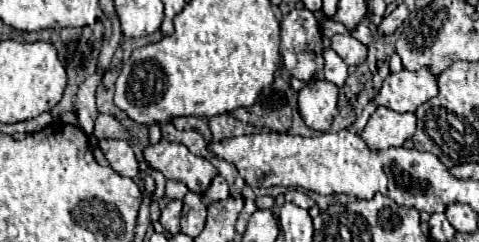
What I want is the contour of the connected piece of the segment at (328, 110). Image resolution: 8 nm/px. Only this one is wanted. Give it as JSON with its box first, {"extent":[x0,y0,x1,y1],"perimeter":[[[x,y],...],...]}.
{"extent":[299,79,337,133],"perimeter":[[[315,79],[299,91],[299,113],[307,127],[321,133],[329,131],[333,115],[337,113],[337,95],[337,85],[325,79]]]}

